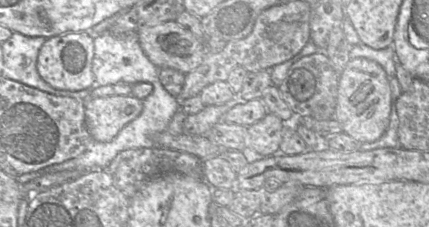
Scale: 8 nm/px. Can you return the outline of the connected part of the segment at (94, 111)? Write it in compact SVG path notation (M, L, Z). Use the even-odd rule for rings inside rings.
M131 94L88 99L84 101L85 125L94 140L109 142L142 109L143 101Z

